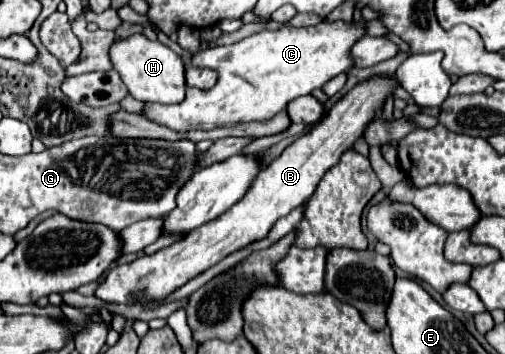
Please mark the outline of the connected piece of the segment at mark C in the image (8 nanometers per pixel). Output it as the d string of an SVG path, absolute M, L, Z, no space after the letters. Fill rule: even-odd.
M321 21L315 27L281 25L279 29L263 29L235 45L205 49L191 57L189 65L218 70L217 85L207 91L189 87L183 103L151 103L143 115L157 123L165 123L165 127L173 131L215 129L235 123L267 121L283 111L295 97L309 95L313 89L321 89L335 75L347 73L353 67L351 47L361 37L365 37L363 21Z

